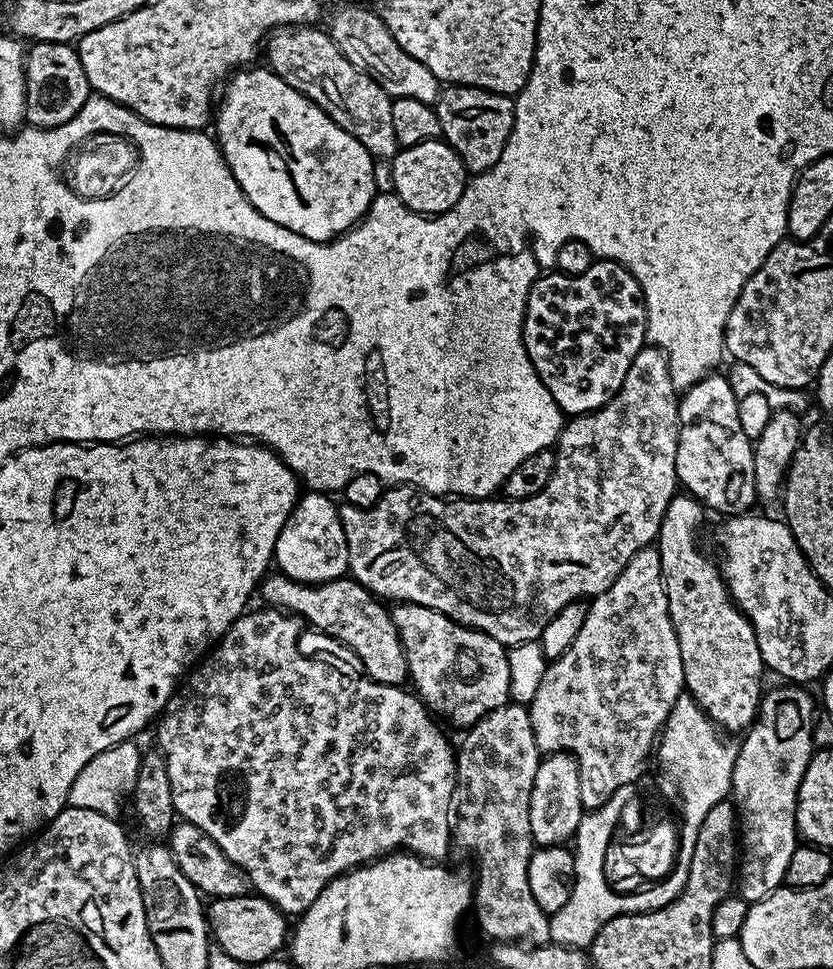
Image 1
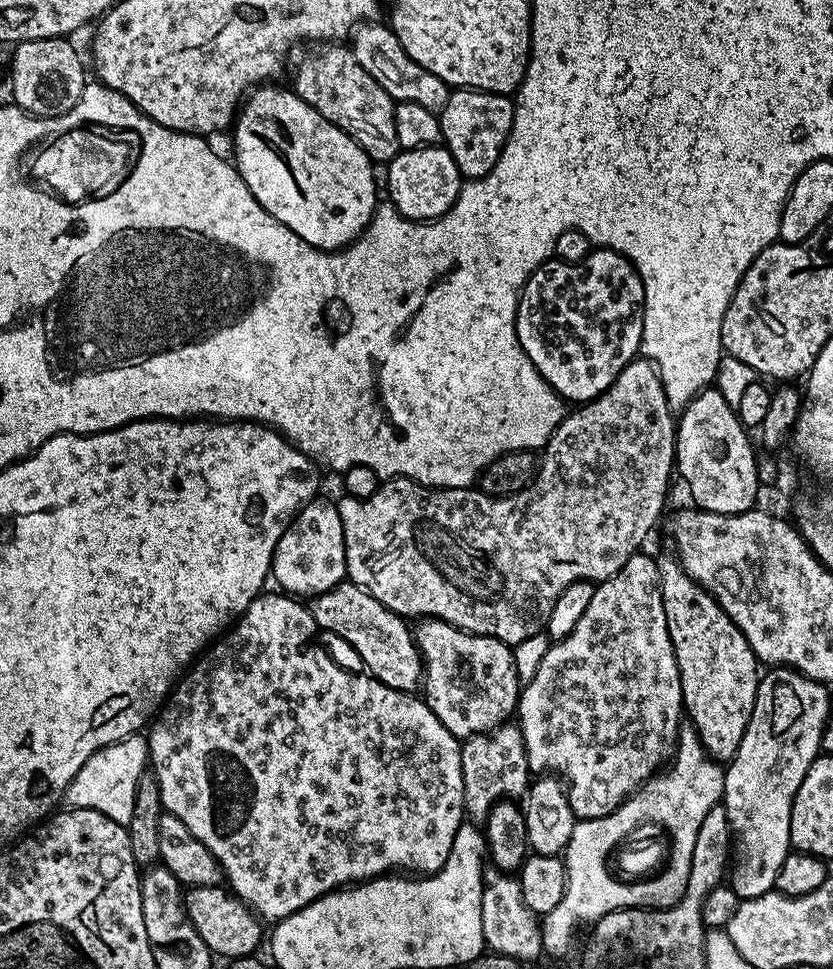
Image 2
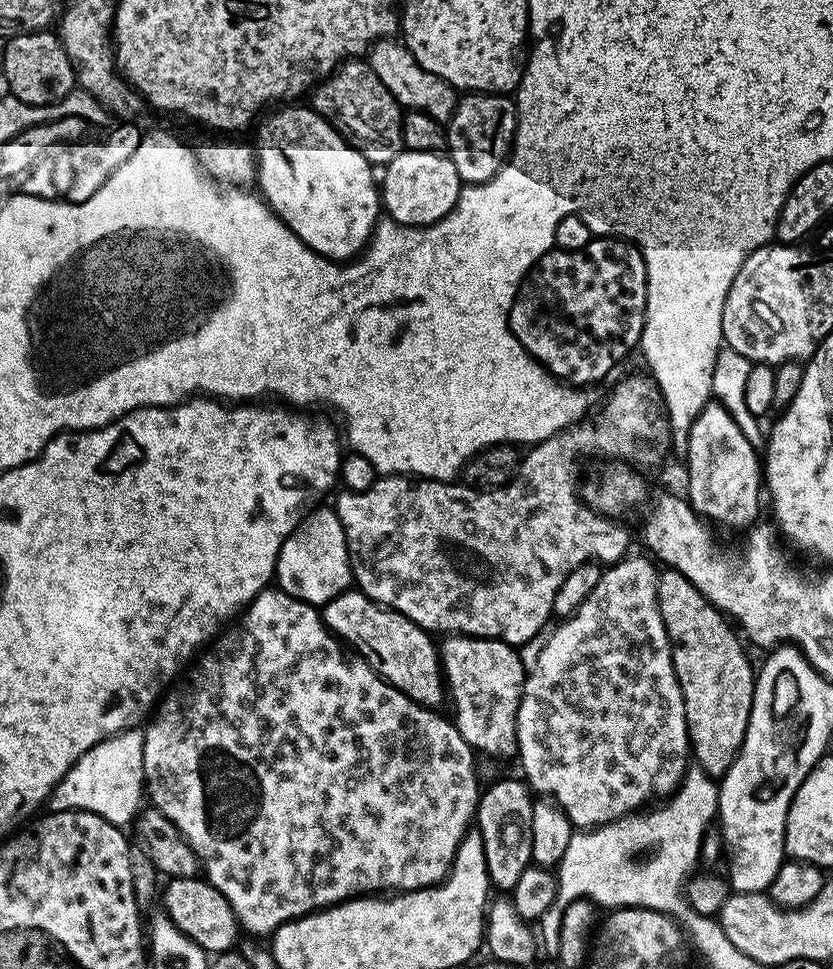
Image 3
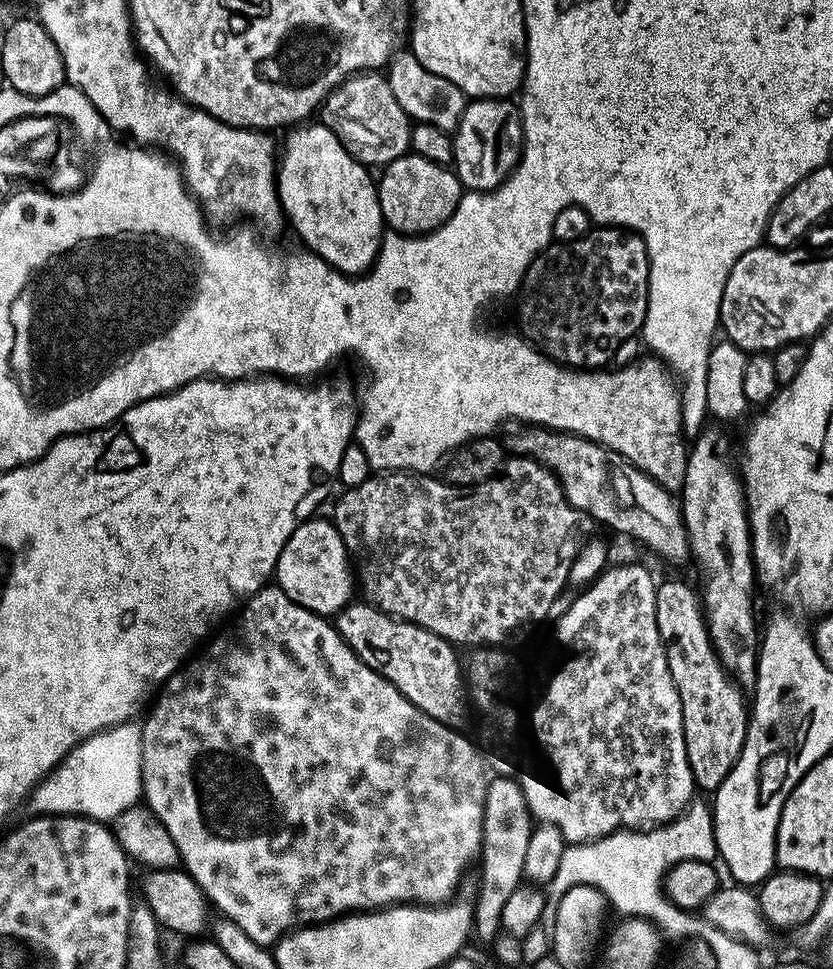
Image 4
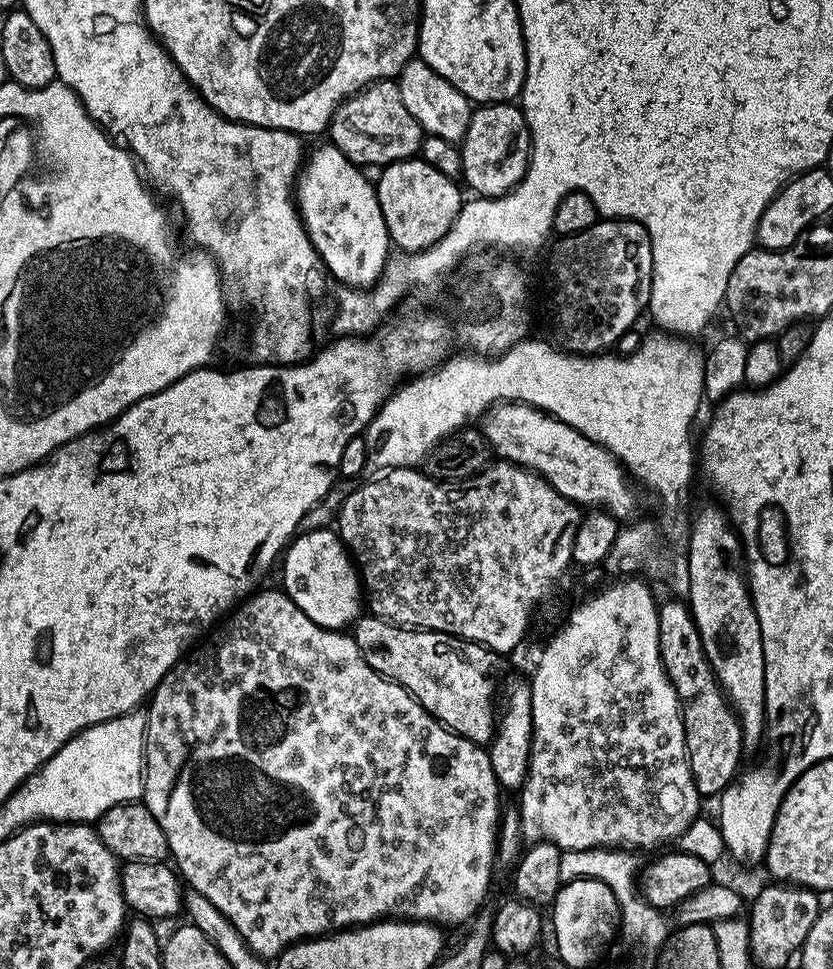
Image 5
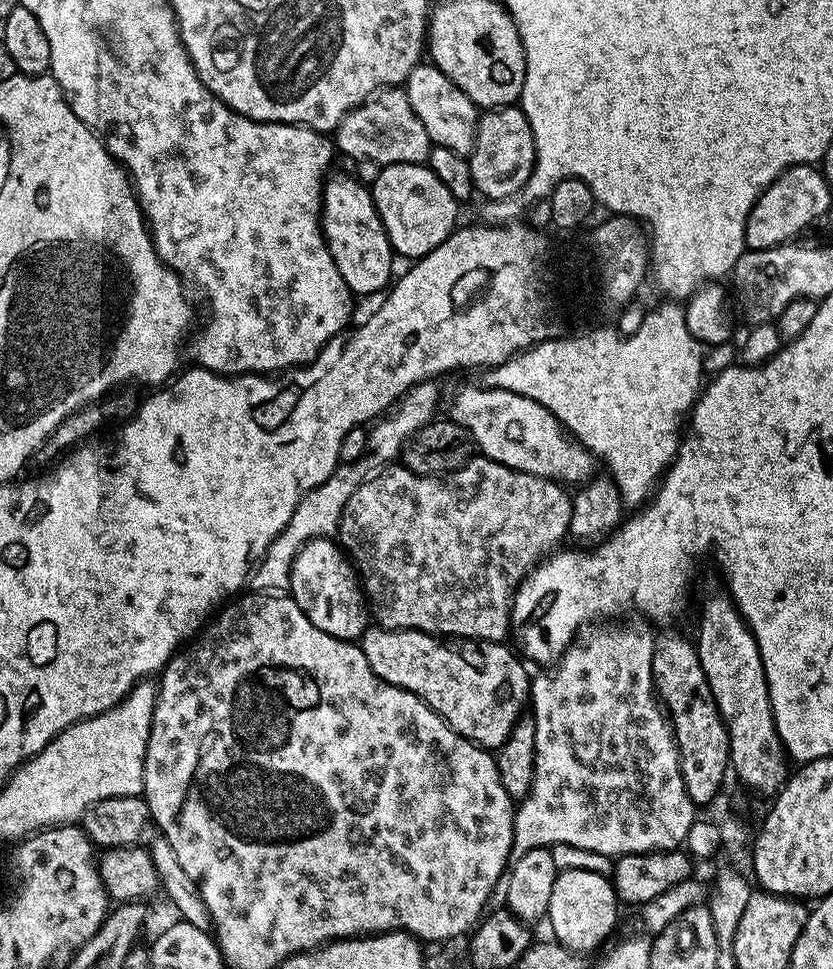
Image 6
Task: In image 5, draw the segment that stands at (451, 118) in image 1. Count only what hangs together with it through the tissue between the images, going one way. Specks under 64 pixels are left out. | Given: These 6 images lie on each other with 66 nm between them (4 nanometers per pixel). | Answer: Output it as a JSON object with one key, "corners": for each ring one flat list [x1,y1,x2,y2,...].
{"corners":[[512,102,477,107,458,147,462,154,460,176,463,183,468,183,476,191,473,193,480,198,505,196,528,173,532,133,528,131,523,107]]}

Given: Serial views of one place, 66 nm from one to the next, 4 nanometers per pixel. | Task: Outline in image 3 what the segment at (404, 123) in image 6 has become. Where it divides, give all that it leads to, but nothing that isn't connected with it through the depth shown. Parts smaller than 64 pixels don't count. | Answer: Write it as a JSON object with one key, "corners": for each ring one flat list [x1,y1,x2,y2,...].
{"corners":[[349,58,332,73,331,77,321,80,311,93,310,107,327,124,332,125,351,148,357,148,366,157,369,164,383,166,388,164,400,152,405,151,402,138,404,112,400,104,382,86,382,78,363,59]]}

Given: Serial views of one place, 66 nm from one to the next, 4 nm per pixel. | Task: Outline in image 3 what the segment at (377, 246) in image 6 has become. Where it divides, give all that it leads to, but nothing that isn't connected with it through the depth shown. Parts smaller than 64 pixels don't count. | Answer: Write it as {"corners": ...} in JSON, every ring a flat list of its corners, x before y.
{"corners":[[280,106,272,110,277,112,269,111,263,117,264,125,256,132,254,151,258,185,261,188,259,191,268,207,312,251,319,256,328,257,329,260,351,261,367,249,382,216,378,180,377,177,372,177,373,165,369,164,357,148,351,148,333,130,332,125,327,124,311,107,296,107,300,106]]}

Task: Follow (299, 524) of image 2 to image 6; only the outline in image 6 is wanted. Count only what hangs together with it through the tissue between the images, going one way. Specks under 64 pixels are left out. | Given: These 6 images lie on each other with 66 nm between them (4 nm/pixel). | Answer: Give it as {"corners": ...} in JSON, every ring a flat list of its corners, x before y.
{"corners":[[335,539,310,540,298,550,287,591,310,622,334,638,356,642,369,627,370,612,366,607,362,581,345,549]]}

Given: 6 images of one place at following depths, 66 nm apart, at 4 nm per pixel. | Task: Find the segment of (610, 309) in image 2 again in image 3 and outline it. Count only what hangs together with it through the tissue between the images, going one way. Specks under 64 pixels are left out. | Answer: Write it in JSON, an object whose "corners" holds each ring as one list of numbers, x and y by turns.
{"corners":[[615,236,594,238,584,248,576,252,561,251,560,280,573,292,565,296,552,296,552,252,542,254,532,269,520,283,518,294,508,315,510,330,522,342,522,346,551,376,564,381,569,386,591,386,604,380,612,372,615,364,620,364,628,356,628,351,640,343,644,332,644,315,648,301,648,279,646,262,635,244]]}

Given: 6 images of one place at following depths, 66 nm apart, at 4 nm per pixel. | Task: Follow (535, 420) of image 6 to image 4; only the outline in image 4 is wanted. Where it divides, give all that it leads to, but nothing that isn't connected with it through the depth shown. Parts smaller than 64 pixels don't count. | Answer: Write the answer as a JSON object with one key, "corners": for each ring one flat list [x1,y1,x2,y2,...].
{"corners":[[524,426,521,432,512,432,508,437,503,437,502,443,512,456,529,456,539,464,544,464,556,473,558,482,564,491,564,497,571,502,576,511,585,517,597,520,624,536,633,536,640,544,645,544,652,552,657,552,664,560,676,564,679,560,688,560,688,531,684,525,684,513,681,512,677,497,668,492,652,480,643,470,638,469,626,457,620,456,614,450,605,448,586,437,575,436,572,432,557,432,539,426]]}

